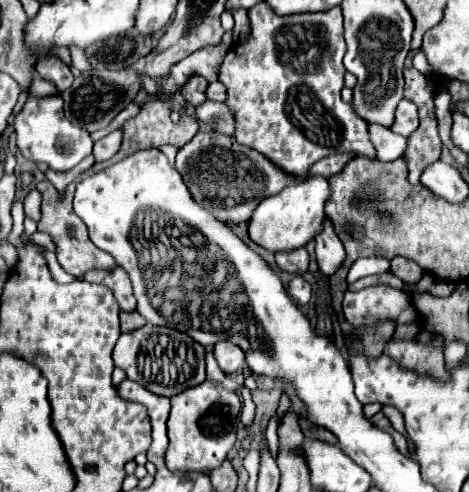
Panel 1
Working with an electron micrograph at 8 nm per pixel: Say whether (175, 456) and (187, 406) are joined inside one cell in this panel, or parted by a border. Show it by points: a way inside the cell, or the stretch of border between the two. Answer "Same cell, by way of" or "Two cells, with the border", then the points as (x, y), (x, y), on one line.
Same cell, by way of (179, 431)

